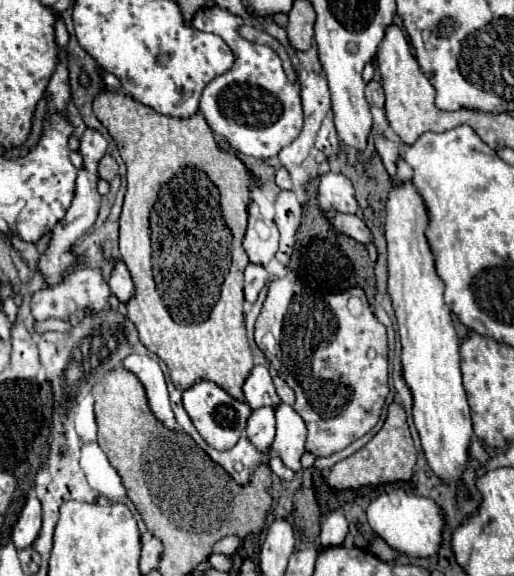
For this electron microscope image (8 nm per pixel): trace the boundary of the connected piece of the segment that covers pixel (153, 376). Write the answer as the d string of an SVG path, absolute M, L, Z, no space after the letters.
M130 354L124 362L126 362L126 368L132 374L136 374L140 378L140 382L144 384L148 402L150 402L156 418L160 418L160 422L164 422L170 430L174 430L176 420L174 420L174 412L168 402L166 380L164 380L164 374L162 374L158 362L148 356L138 356L138 354Z

